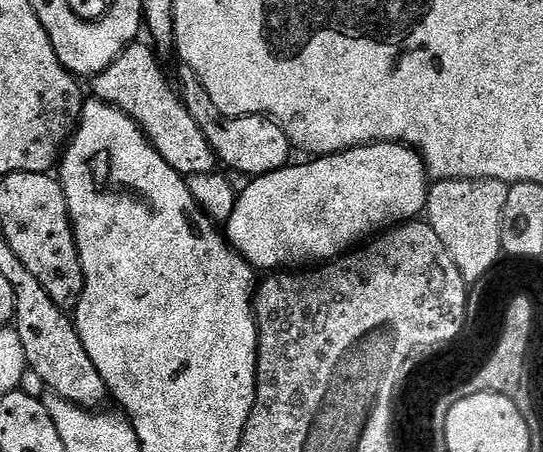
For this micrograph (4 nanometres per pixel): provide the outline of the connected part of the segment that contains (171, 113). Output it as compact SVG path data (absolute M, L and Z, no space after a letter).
M142 43L130 44L120 54L120 58L116 58L112 66L108 66L108 70L93 77L93 99L103 100L105 104L110 104L135 120L160 158L164 158L164 162L168 162L168 166L172 166L172 170L179 172L183 178L203 176L215 171L216 157L208 138L204 138L204 130L200 130L196 118L188 114L172 84L170 89L170 84L154 57L155 49L149 43Z

